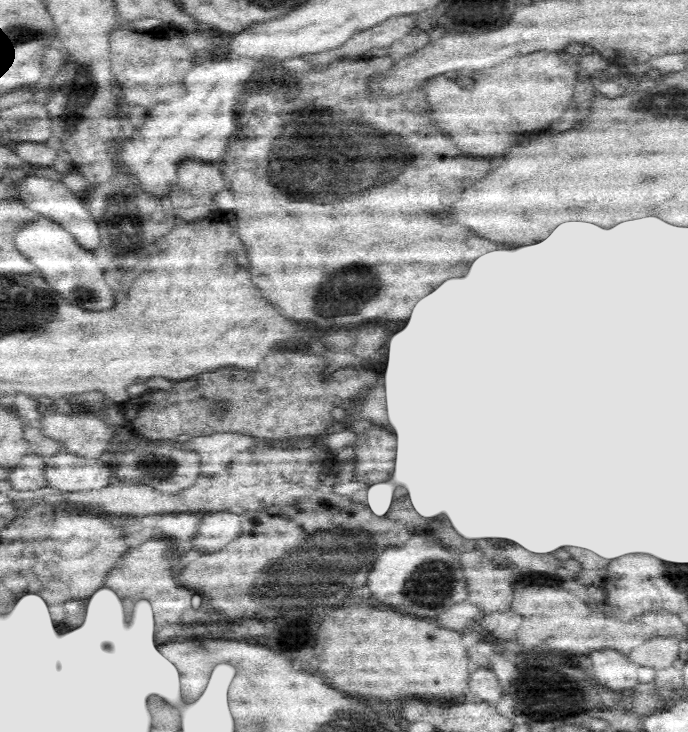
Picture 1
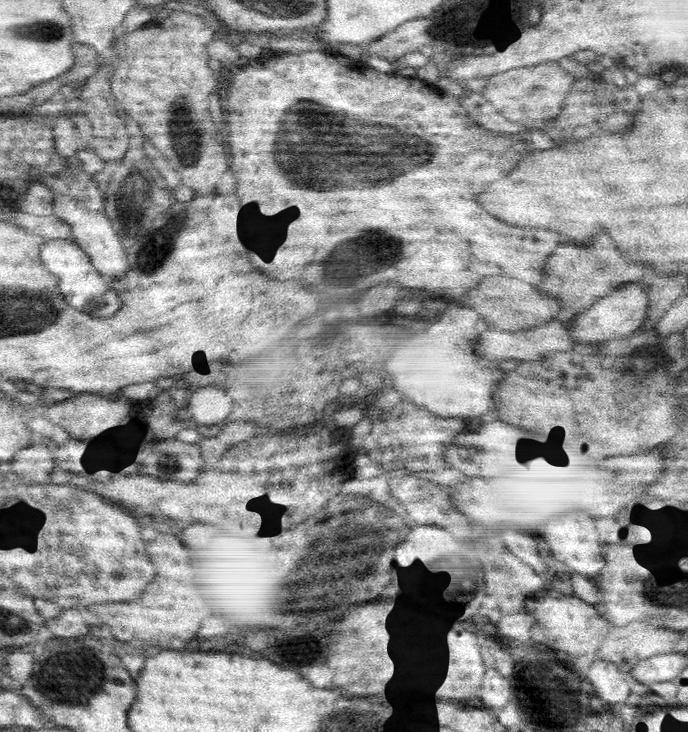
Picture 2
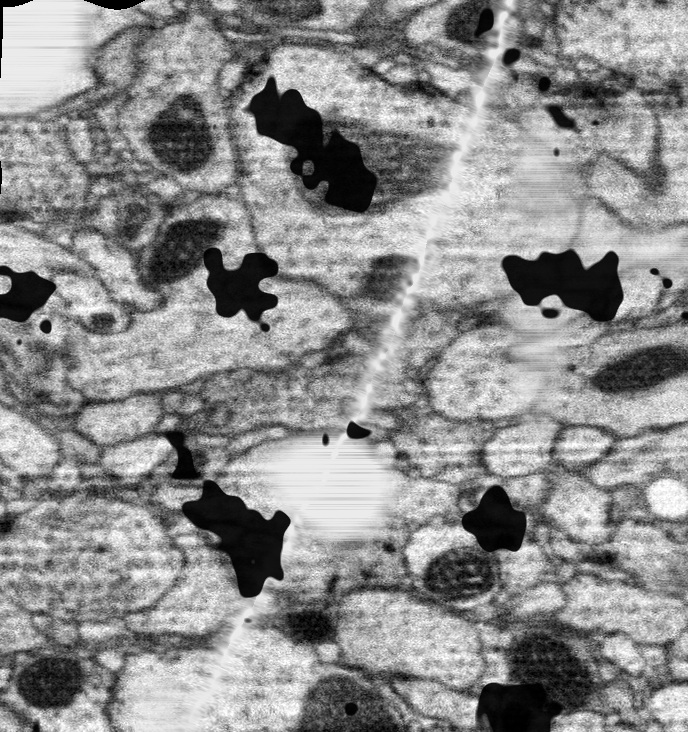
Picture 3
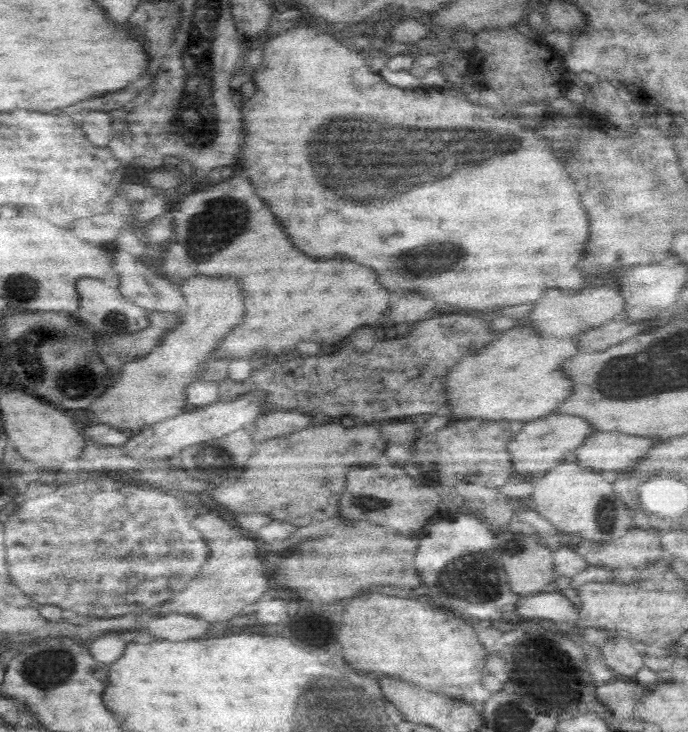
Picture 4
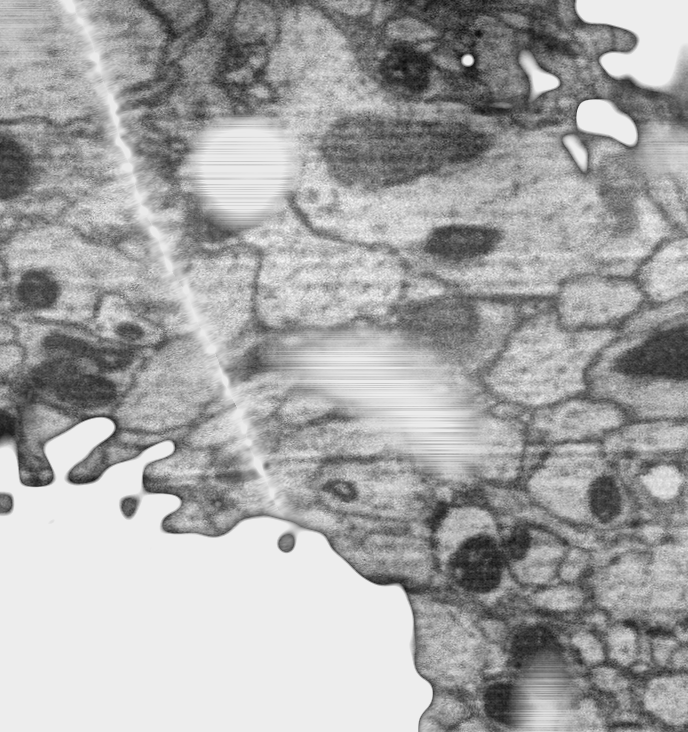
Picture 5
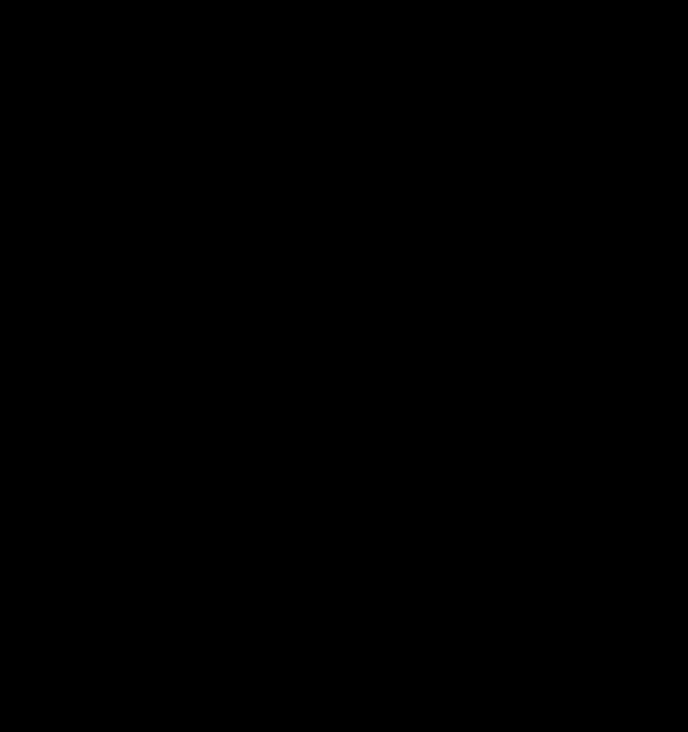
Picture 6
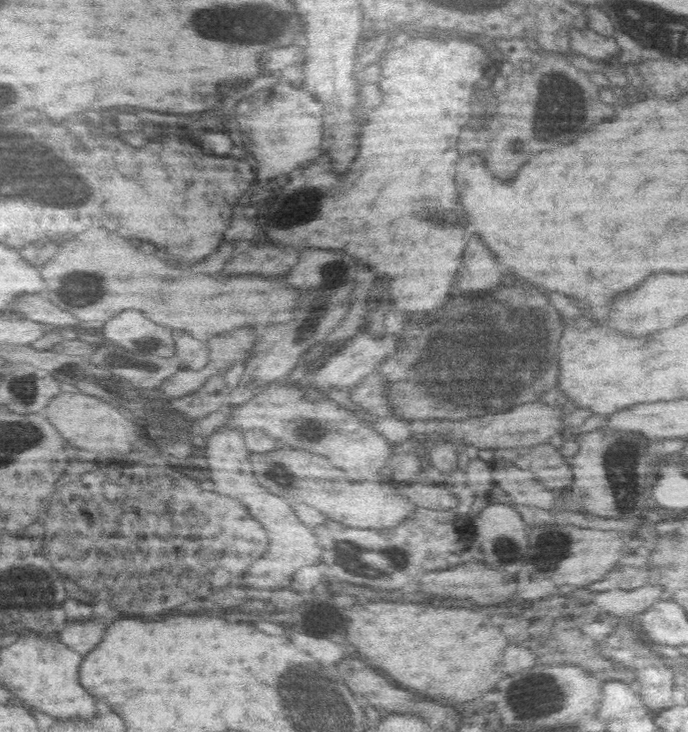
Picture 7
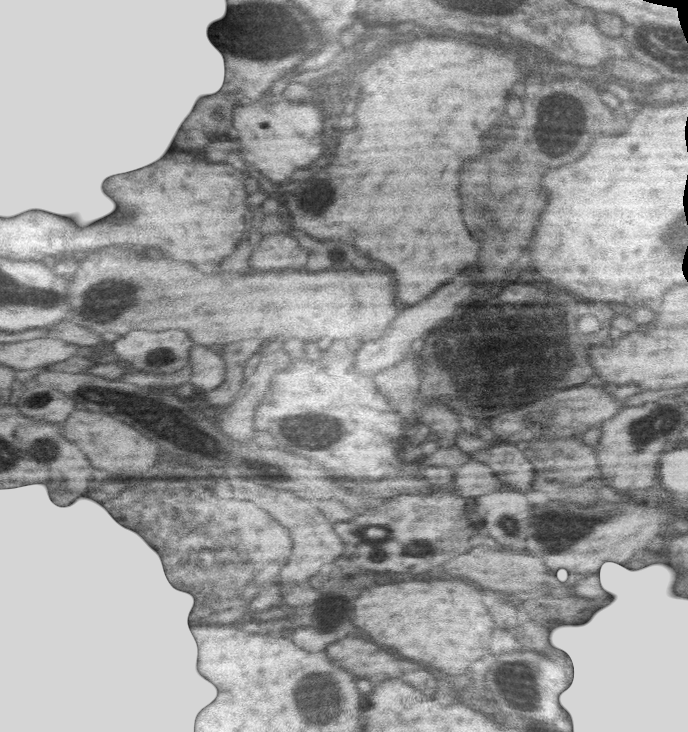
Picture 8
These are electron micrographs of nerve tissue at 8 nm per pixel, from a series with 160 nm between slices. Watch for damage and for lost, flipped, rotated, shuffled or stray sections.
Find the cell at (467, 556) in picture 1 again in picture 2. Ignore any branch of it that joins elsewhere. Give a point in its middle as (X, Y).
(508, 580)

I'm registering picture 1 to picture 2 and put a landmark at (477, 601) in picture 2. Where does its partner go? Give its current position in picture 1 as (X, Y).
(470, 600)

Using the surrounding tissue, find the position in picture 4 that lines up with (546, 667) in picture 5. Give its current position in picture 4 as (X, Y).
(550, 674)

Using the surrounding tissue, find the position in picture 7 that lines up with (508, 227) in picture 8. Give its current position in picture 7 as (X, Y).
(511, 216)

